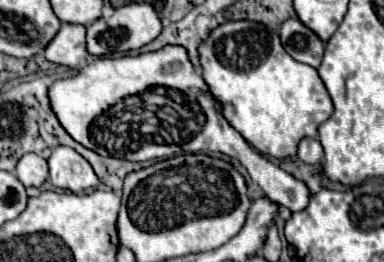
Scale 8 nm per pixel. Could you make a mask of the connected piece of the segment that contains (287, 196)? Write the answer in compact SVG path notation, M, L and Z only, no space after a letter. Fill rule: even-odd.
M164 47L160 51L136 57L96 59L78 75L58 79L48 89L50 107L66 133L86 149L126 161L168 159L182 153L218 151L238 159L260 185L268 199L300 211L308 205L310 191L278 165L258 155L244 137L234 131L220 113L220 105L210 97L206 83L190 65L182 47ZM124 93L134 93L124 97Z

